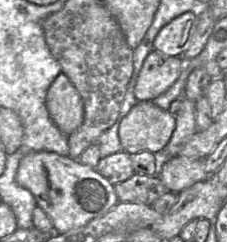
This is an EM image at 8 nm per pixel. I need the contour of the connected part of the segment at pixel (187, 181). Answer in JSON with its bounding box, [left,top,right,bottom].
[158,156,209,193]

